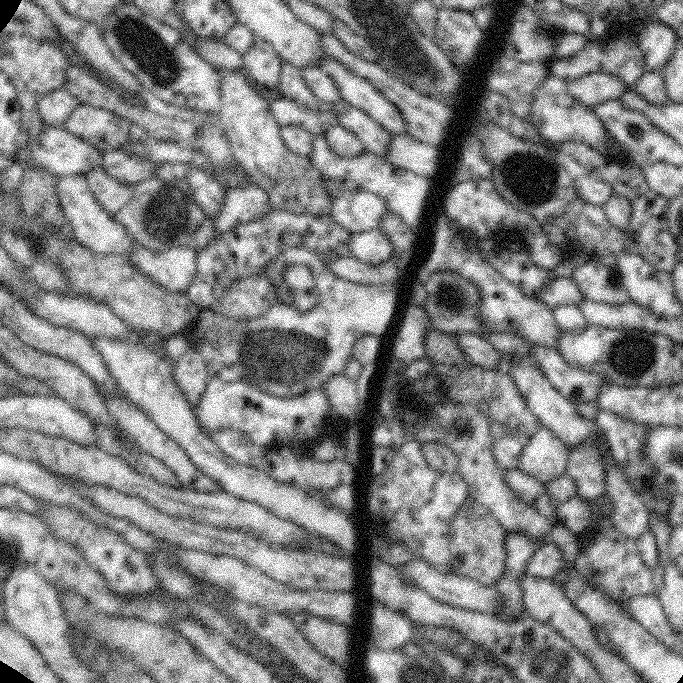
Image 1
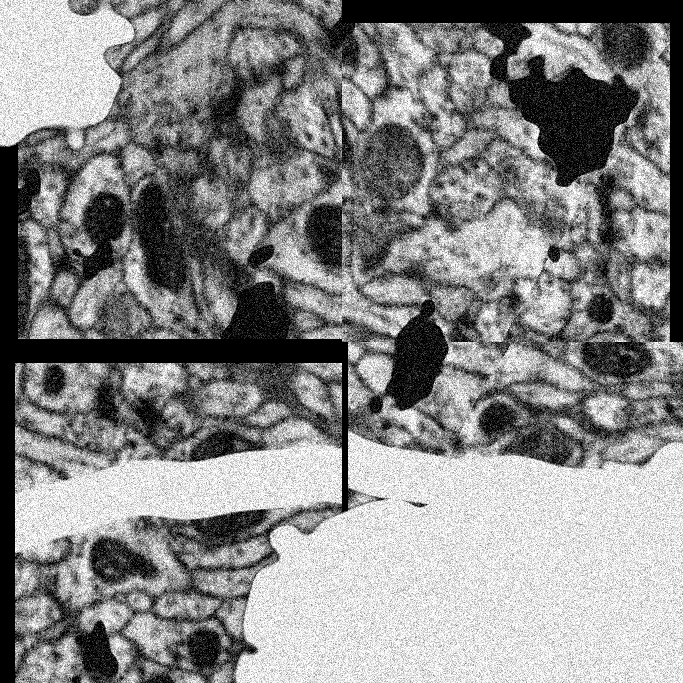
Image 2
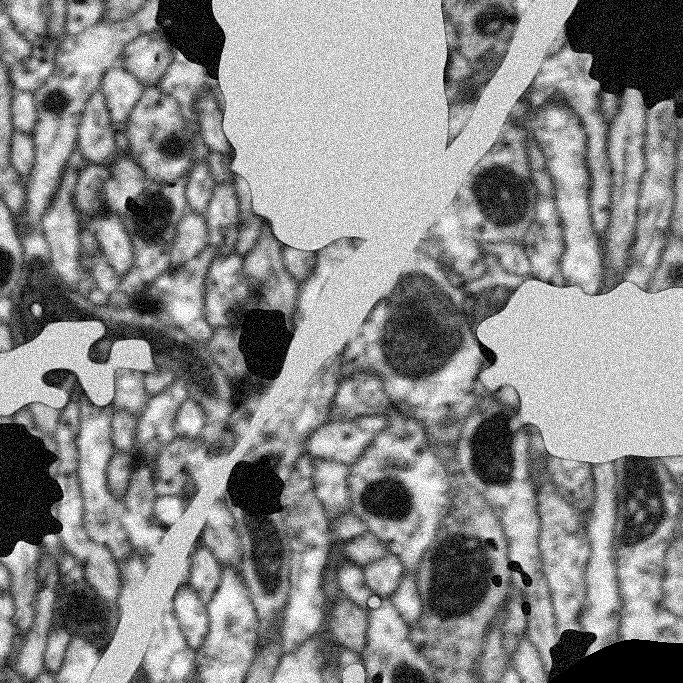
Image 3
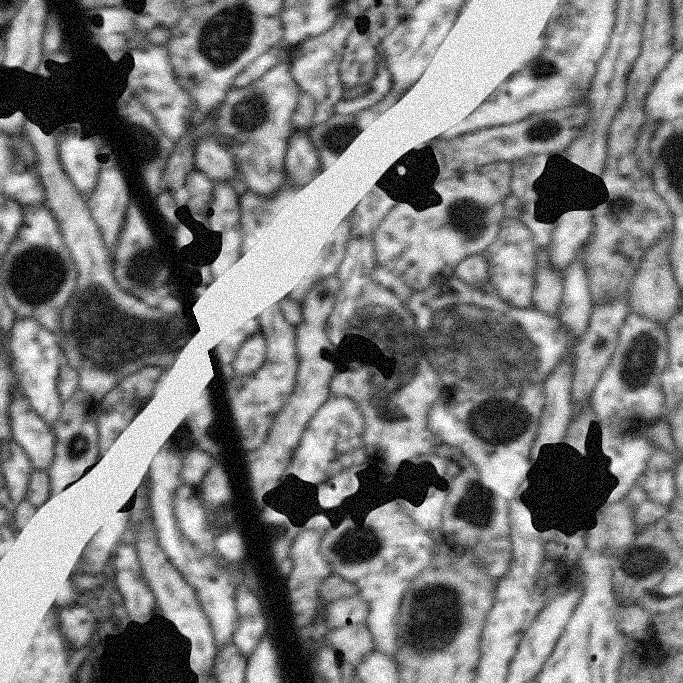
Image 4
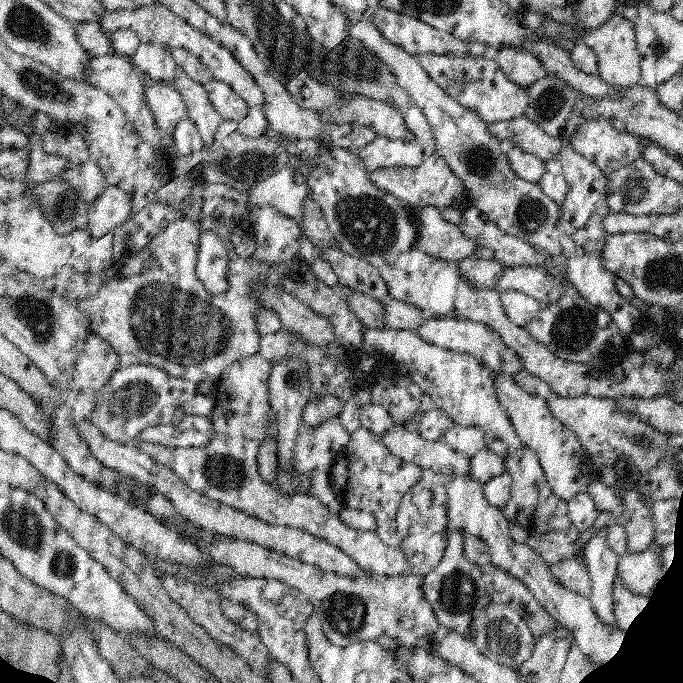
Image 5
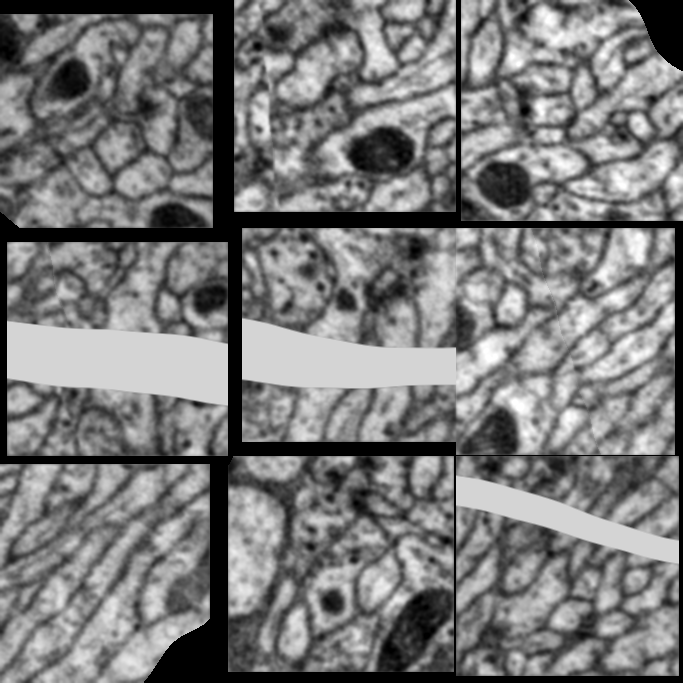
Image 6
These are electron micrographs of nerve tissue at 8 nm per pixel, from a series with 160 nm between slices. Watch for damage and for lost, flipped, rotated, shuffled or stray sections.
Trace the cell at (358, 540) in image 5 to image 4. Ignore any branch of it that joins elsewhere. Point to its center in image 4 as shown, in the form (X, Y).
(424, 236)

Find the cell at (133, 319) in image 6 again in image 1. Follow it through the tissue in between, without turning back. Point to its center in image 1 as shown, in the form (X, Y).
(286, 351)

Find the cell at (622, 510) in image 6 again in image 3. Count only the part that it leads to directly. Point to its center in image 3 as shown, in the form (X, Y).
(107, 520)

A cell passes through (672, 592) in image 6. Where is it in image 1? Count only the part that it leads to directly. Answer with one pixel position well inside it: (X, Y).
(358, 211)

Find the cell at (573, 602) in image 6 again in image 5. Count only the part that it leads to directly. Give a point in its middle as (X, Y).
(199, 111)

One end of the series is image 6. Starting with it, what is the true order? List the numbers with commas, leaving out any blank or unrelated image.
6, 1, 5, 3, 4, 2

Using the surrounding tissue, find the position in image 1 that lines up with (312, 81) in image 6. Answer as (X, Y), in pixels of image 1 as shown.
(495, 218)

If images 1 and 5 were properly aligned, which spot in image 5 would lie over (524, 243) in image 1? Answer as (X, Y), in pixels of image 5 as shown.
(475, 223)

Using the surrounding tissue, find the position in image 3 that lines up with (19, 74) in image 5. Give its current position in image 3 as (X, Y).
(277, 587)

